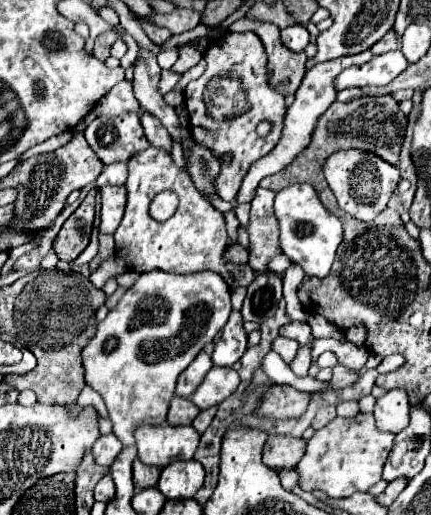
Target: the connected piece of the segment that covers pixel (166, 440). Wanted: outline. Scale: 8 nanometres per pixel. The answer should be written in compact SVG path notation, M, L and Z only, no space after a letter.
M140 426L136 428L134 436L138 458L144 464L160 468L164 468L168 462L162 458L170 458L170 462L190 460L200 442L200 434L192 426Z

